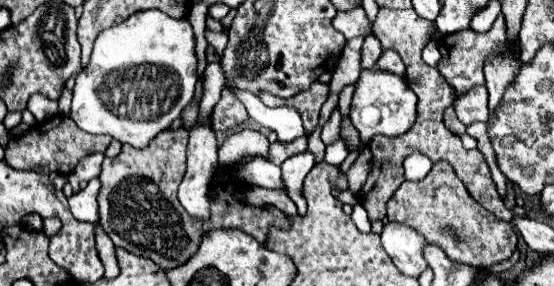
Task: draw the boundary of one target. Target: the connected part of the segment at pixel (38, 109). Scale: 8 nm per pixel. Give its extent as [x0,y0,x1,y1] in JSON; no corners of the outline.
[28,94,58,122]

